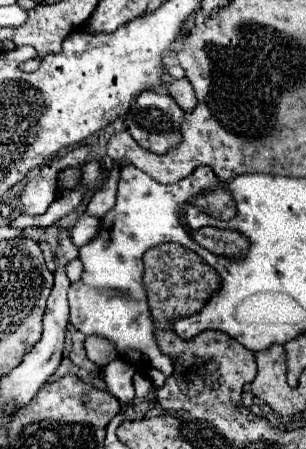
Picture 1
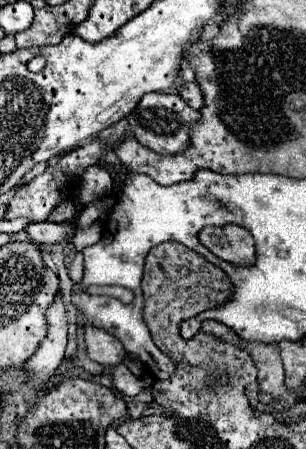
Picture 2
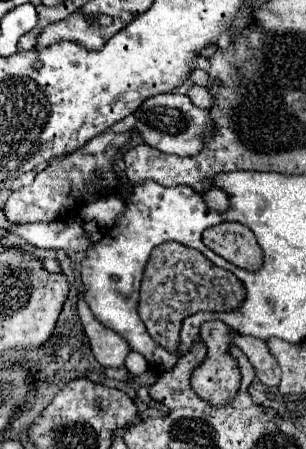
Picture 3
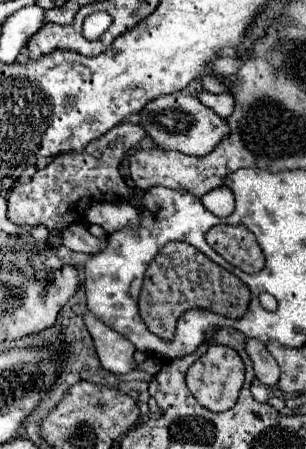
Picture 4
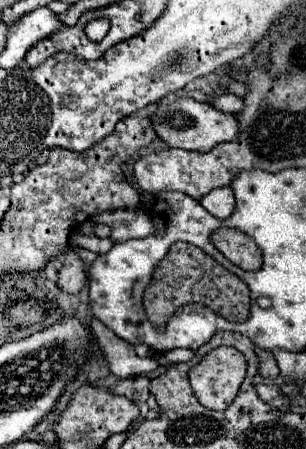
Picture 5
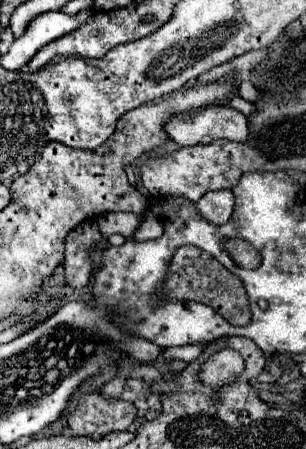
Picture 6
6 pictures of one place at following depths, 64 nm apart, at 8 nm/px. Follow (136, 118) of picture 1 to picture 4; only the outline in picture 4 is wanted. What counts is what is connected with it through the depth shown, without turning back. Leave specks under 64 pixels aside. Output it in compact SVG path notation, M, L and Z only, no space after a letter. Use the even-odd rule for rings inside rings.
M180 92L150 100L140 112L138 124L146 128L146 134L154 140L158 148L176 150L190 156L204 156L212 152L212 148L228 134L228 126L224 118L220 118L214 110L200 104L196 96L188 96Z

